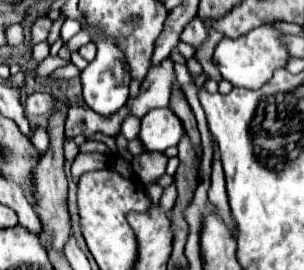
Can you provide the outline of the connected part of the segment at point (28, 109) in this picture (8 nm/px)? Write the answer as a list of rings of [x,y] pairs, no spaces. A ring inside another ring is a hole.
[[[30,94],[26,98],[26,106],[24,106],[24,114],[32,114],[32,116],[50,116],[54,106],[54,96],[52,94]]]

